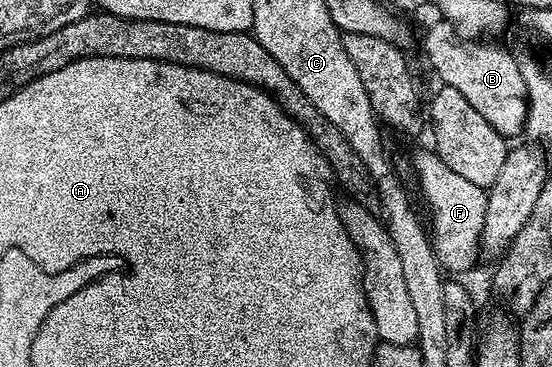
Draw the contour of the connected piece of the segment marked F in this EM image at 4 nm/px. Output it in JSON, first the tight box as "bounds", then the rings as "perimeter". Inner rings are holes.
{"bounds":[413,151,489,274],"perimeter":[[[436,151],[417,152],[413,156],[413,168],[417,171],[417,176],[421,179],[421,192],[425,195],[425,204],[429,207],[429,216],[433,219],[433,228],[431,224],[431,239],[433,248],[437,252],[437,261],[441,264],[442,269],[449,274],[461,274],[465,272],[479,257],[481,246],[481,231],[487,214],[487,202],[489,197],[486,189],[475,186],[475,182],[467,182],[460,174],[455,174],[447,162],[438,156]]]}

